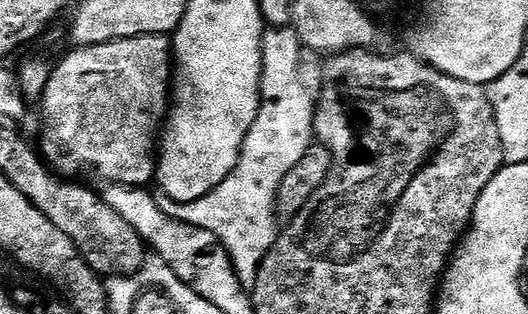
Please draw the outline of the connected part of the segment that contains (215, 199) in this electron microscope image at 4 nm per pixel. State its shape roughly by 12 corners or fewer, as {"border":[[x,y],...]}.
{"border":[[291,26],[262,46],[260,112],[234,170],[175,220],[210,230],[251,289],[278,186],[314,142]]}

